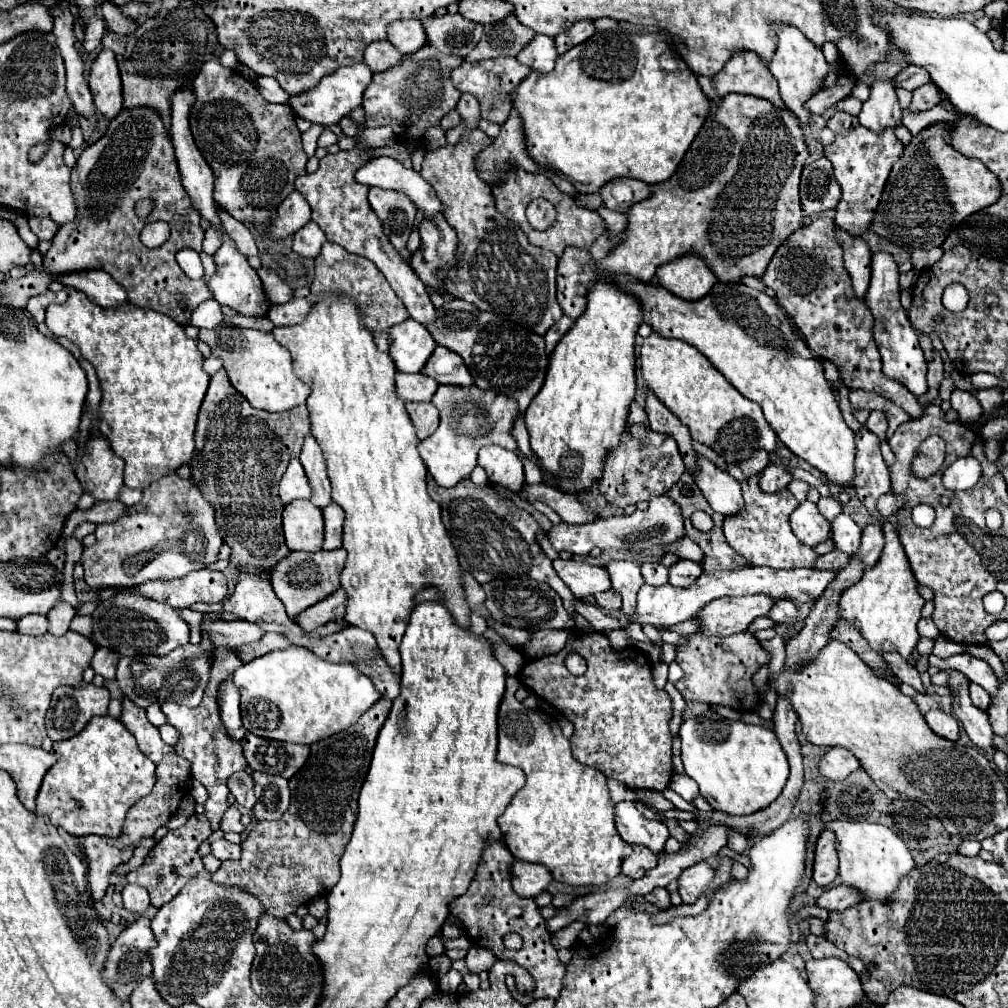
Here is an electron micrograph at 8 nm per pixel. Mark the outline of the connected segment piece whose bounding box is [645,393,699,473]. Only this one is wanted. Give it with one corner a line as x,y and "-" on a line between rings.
647,393
645,411
647,411
647,417
649,417
651,429
673,435
675,441
677,441
677,445
679,445
679,451
683,455
683,461
687,465
687,471
689,473
695,471
697,469
697,463
699,463
699,455
697,455
695,447
693,447
689,429
653,393

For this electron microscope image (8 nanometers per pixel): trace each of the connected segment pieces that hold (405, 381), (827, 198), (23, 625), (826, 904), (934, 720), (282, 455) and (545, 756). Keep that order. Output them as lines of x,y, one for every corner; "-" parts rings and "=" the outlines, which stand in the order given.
397,373
395,385
399,397
405,401
431,401
439,383
433,381
433,377
427,377
425,373
=
819,157
803,167
801,173
801,205
805,215
819,215
835,209
841,197
841,187
833,177
833,167
825,157
=
39,614
26,615
17,621
17,630
31,636
43,635
48,631
47,616
=
837,885
827,889
819,899
817,899
817,907
827,909
827,911
843,911
855,903
859,903
861,897
857,891
853,891
847,885
=
935,709
935,711
929,711
925,715
925,721
927,721
927,725
931,725
931,731
937,733
939,737
949,739
949,741
957,741
959,725
957,725
953,715
947,715
947,713
=
221,367
213,377
203,399
197,431
195,431
195,457
191,459
191,481
203,493
203,497
215,507
215,517
223,541
231,547
231,563
241,567
257,567
269,571
279,559
289,553
283,531
281,531
281,513
283,505
277,495
277,485
281,475
287,469
289,459
299,457
303,449
305,435
309,433
309,411
305,405
283,413
269,413
249,405
249,401
231,385
225,369
=
507,677
507,689
505,689
505,695
503,695
503,701
501,701
501,707
499,707
499,751
497,751
497,761
499,763
511,763
519,769
523,769
523,773
527,775
527,783
523,785
521,791
517,791
513,795
513,799
509,801
505,813
499,817
499,827
501,827
501,833
503,833
503,843
505,847
513,853
515,859
523,859
525,863
539,863
539,865
547,865
549,871
553,873
553,879
555,881
561,881
561,883
567,883
567,885
605,885
607,881
611,881
615,875
619,875
621,871
621,859
627,857
631,853
631,845
625,843
617,829
615,829
615,821
613,821
613,807
615,803
609,799
609,793
607,793
607,777
599,771
599,769
593,769
593,767
585,767
581,765
577,759
573,759
571,755
571,747
569,747
569,739
563,737
561,729
559,729
559,723
551,717
547,717
545,713
541,713
539,709
527,709
523,703
519,703
515,699
515,689
519,685
519,679
517,677

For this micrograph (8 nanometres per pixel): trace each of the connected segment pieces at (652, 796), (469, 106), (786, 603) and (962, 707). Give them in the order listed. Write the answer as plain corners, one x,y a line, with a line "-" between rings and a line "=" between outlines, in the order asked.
649,789
649,791
635,791
635,793
637,793
637,801
647,803
647,805
655,807
657,811
667,811
667,809
673,809
673,803
671,803
671,801
667,801
667,799
665,799
659,791
=
463,93
459,103
457,103
457,111
459,111
461,119
465,119
467,125
469,125
469,129
463,133
463,135
467,135
471,129
477,127
477,121
481,119
479,117
479,101
477,101
477,97
473,97
471,93
=
781,599
773,605
773,609
769,611
769,617
775,621
775,623
787,623
787,625
793,625
797,621
797,615
799,615
799,609
793,601
789,599
=
951,671
951,679
949,679
949,687
953,687
955,699
953,699
953,711
955,717
961,721
965,733
969,735
969,739
973,741
975,747
981,747
985,751
991,751
993,745
993,729
989,725
989,717
987,713
983,713
981,709
977,709
971,699
969,699
969,687
967,687
967,677
961,675
959,671

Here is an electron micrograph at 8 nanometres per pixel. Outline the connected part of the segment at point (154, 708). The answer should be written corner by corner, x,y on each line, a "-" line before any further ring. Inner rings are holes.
149,705
149,707
147,707
147,717
149,717
149,721
151,721
155,727
161,727
161,725
167,721
159,705

